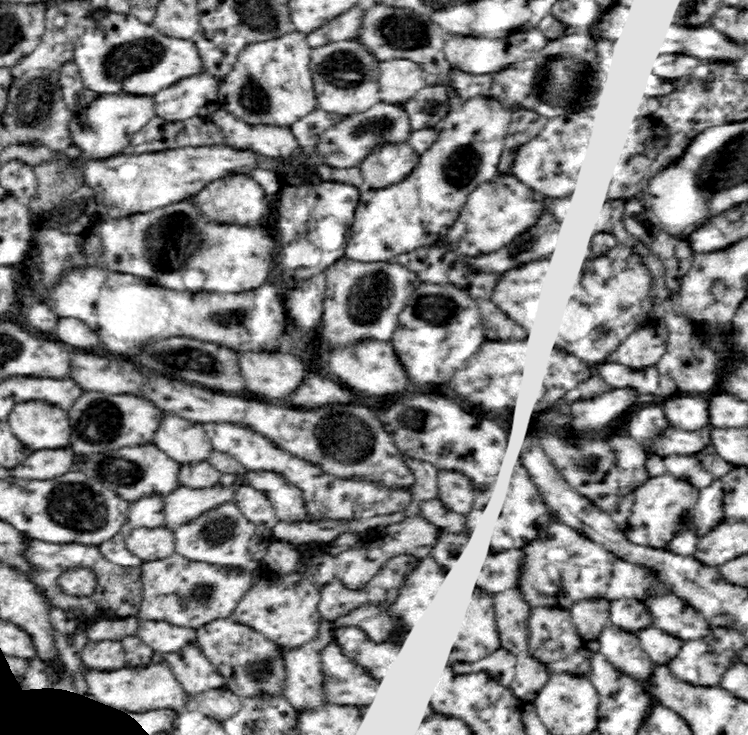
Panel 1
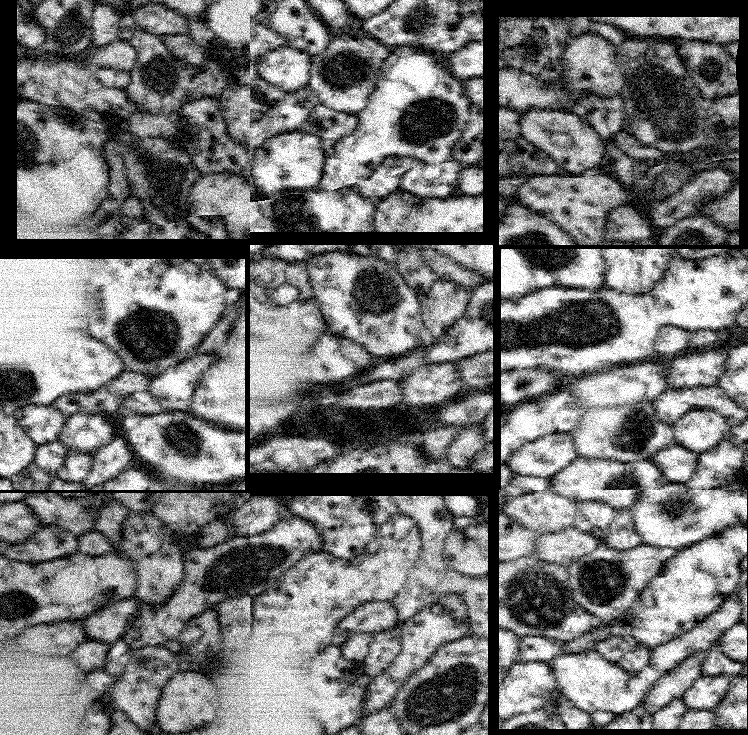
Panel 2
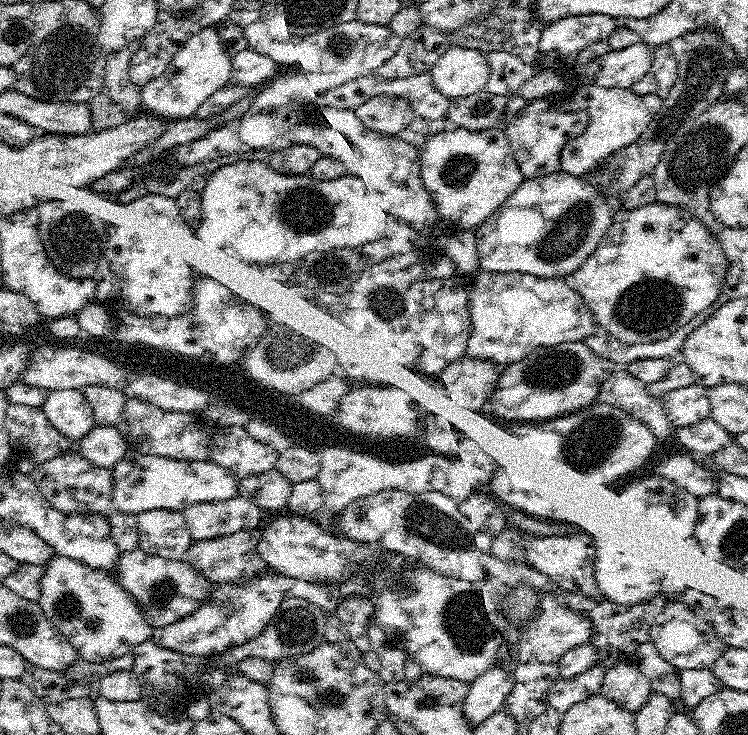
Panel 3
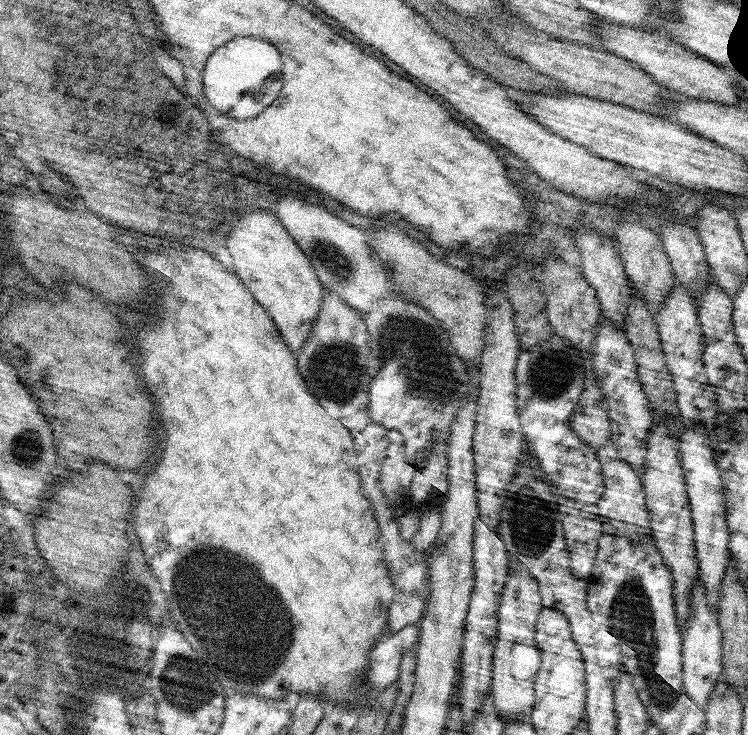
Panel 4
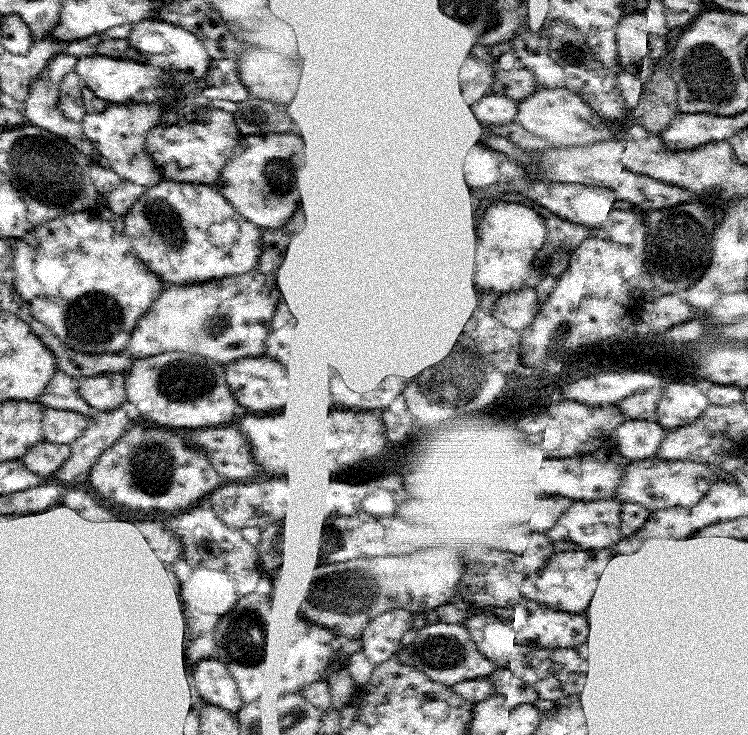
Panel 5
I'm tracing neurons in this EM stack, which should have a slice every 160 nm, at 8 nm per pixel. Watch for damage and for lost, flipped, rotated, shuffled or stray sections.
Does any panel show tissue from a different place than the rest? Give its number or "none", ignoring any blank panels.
4

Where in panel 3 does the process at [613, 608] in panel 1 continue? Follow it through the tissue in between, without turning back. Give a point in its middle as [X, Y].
[686, 642]

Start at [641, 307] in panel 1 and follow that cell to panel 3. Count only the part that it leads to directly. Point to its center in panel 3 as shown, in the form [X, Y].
[669, 268]

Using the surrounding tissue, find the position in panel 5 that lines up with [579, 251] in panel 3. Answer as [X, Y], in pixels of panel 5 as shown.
[169, 260]

